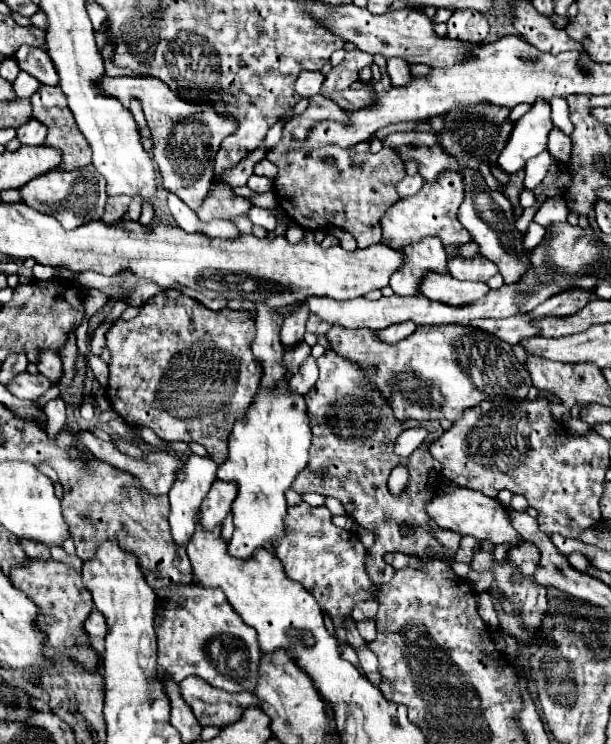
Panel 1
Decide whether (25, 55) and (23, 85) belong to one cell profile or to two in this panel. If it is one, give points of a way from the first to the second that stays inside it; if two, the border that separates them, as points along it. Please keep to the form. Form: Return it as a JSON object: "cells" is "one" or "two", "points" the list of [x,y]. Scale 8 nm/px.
{"cells":"two","points":[[21,71],[24,71],[27,75],[34,76],[41,85]]}

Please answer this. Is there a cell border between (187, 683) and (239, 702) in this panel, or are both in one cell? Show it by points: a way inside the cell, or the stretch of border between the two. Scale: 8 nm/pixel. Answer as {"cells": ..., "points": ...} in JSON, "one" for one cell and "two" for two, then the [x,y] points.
{"cells":"one","points":[[234,697]]}

